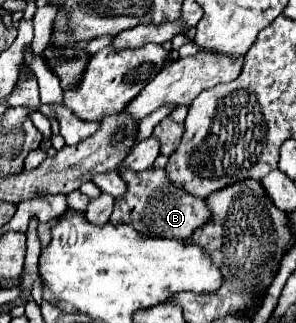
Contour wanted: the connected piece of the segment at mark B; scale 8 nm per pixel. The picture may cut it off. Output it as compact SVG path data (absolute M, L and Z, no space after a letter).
M147 169L147 171L119 171L119 175L125 179L127 183L127 193L123 197L119 197L115 201L115 211L111 215L113 221L133 221L131 225L141 231L141 235L153 235L153 237L161 237L161 239L187 239L197 227L205 225L209 221L209 209L207 209L207 203L199 197L193 197L189 195L187 191L175 187L167 175L165 175L165 169Z

